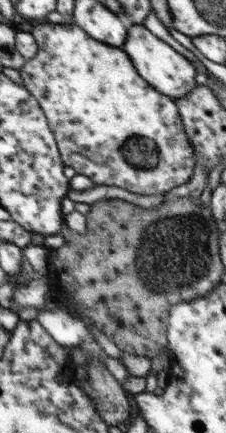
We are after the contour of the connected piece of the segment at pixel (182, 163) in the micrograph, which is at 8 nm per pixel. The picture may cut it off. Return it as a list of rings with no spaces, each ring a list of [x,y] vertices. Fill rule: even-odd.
[[[68,19],[58,23],[39,22],[31,34],[37,41],[38,51],[33,58],[26,59],[19,72],[24,87],[38,100],[45,113],[65,166],[74,168],[76,174],[85,174],[96,185],[116,186],[138,195],[166,193],[193,176],[195,152],[184,130],[177,103],[157,89],[153,90],[137,74],[123,49],[91,38],[85,29]]]

